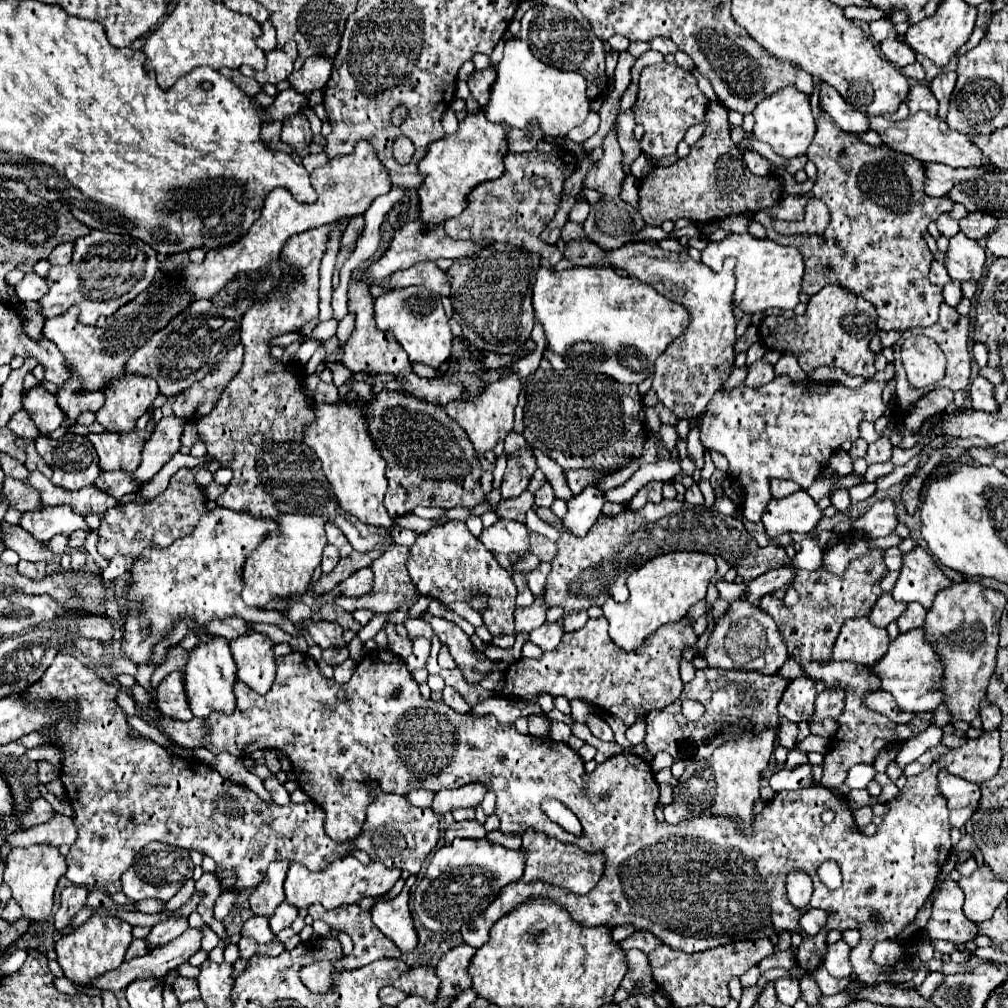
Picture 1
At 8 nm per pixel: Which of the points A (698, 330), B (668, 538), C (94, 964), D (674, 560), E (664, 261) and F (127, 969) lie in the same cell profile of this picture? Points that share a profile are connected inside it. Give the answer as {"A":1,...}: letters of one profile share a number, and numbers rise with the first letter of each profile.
{"A":1,"B":2,"C":3,"D":4,"E":1,"F":5}

